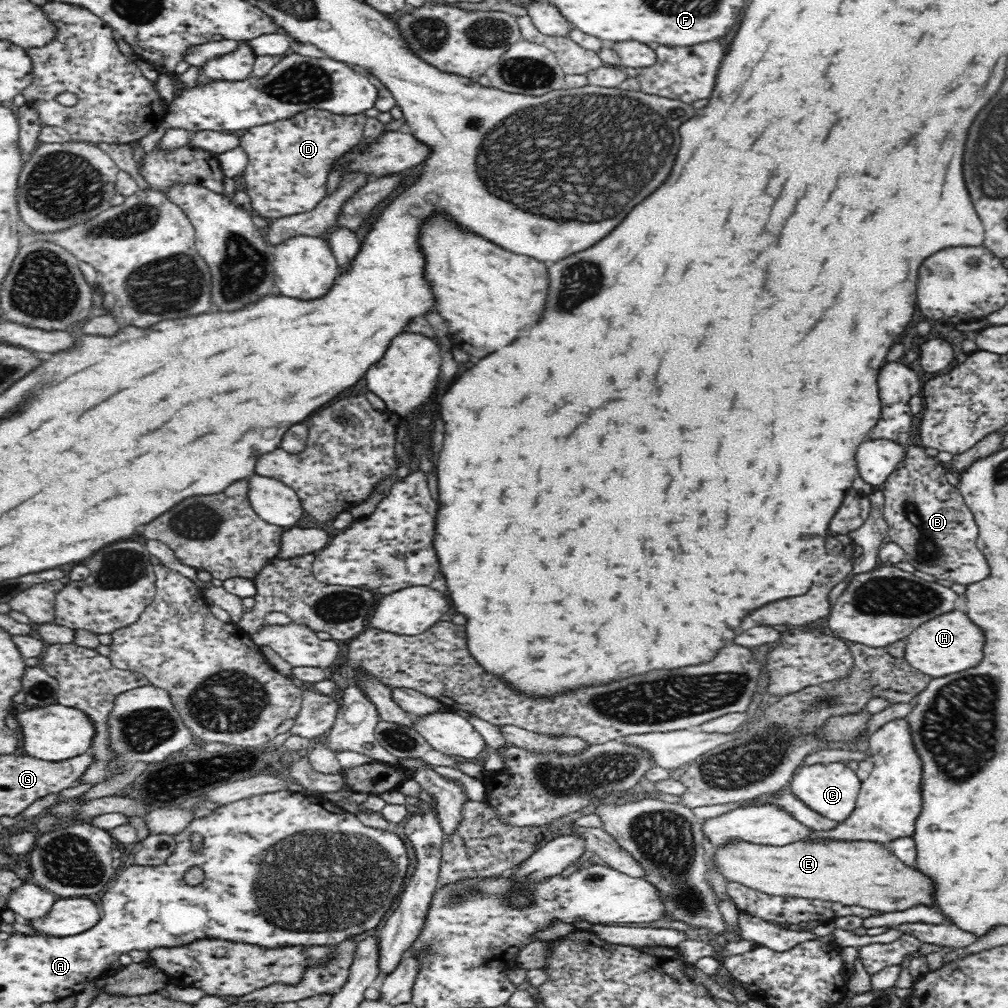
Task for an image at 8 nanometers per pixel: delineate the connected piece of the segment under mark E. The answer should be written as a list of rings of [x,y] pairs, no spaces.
[[[804,839],[792,844],[786,844],[782,846],[762,846],[761,844],[752,844],[750,842],[743,842],[743,840],[727,841],[726,846],[722,848],[714,847],[714,865],[718,869],[718,873],[722,877],[726,877],[726,882],[736,881],[740,882],[748,888],[758,890],[760,892],[772,895],[772,896],[791,896],[800,897],[806,899],[818,899],[824,901],[830,901],[835,903],[842,903],[846,906],[852,907],[864,907],[870,910],[884,912],[900,912],[900,910],[908,910],[914,906],[929,906],[936,909],[936,901],[934,901],[934,879],[924,875],[922,871],[916,869],[914,866],[907,866],[904,862],[900,861],[889,847],[884,847],[876,842],[870,842],[869,840],[809,840]]]

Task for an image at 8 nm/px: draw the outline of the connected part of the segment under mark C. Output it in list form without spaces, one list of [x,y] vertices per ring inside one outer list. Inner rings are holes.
[[[834,761],[829,763],[816,763],[802,765],[794,771],[787,789],[798,799],[802,800],[808,809],[818,812],[826,819],[842,822],[850,817],[856,806],[855,802],[862,781],[847,764]]]

